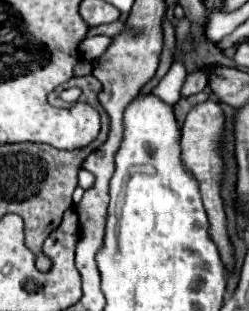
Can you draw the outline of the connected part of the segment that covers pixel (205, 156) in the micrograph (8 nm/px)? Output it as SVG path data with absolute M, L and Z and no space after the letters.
M213 100L201 102L187 114L187 120L183 124L183 138L181 138L183 144L181 146L183 146L185 166L199 180L201 198L203 198L203 204L205 204L205 210L207 210L207 216L211 222L209 234L221 252L225 268L231 270L233 268L233 248L231 248L229 238L227 238L227 220L225 220L225 210L223 210L221 198L219 198L219 180L221 180L221 172L223 172L223 160L219 158L219 150L217 150L219 142L217 140L221 136L221 130L223 130L223 112L221 112L219 104Z

